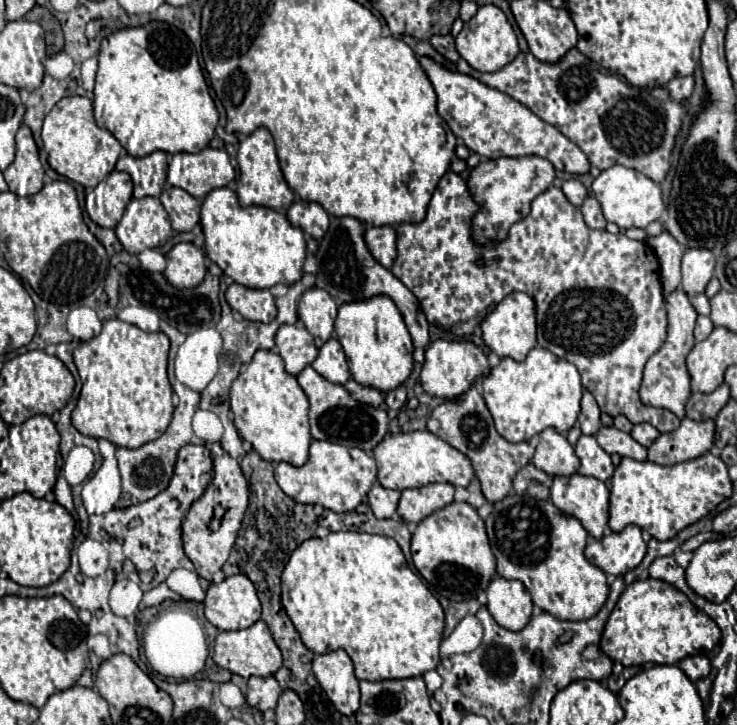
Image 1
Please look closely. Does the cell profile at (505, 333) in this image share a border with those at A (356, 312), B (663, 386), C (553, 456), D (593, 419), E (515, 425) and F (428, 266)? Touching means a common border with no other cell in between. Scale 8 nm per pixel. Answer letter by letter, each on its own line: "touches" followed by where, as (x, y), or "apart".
A: apart
B: apart
C: apart
D: apart
E: touches (515, 359)
F: touches (534, 309)

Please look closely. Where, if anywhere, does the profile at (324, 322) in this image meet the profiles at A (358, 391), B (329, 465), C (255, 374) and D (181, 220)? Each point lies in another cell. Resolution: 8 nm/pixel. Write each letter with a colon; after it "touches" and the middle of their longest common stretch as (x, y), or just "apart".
A: apart
B: apart
C: apart
D: apart

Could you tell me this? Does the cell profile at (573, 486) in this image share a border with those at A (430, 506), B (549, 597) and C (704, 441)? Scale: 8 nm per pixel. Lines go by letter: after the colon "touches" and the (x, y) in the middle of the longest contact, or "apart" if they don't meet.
A: apart
B: touches (570, 515)
C: apart

